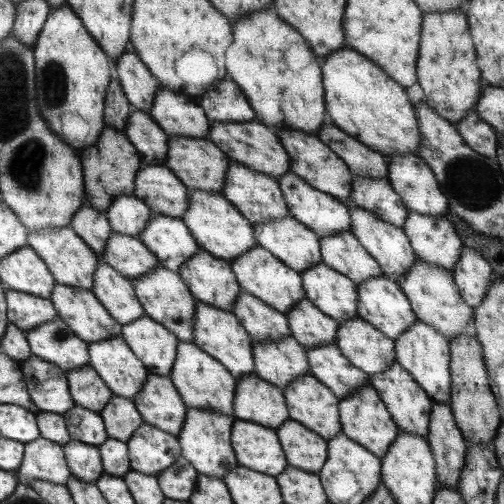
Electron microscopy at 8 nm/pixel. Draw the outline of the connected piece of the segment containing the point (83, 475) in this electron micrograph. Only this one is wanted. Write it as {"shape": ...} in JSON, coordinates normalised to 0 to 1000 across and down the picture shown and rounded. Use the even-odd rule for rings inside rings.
{"shape":[[[139,871],[133,881],[123,883],[123,891],[139,944],[147,944],[169,960],[187,960],[202,942],[194,887]]]}

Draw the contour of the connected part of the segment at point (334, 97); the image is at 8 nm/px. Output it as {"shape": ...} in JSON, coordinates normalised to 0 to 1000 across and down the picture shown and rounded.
{"shape":[[[687,91],[649,109],[633,131],[649,240],[760,312],[778,306],[829,308],[829,246],[804,177],[738,121]]]}

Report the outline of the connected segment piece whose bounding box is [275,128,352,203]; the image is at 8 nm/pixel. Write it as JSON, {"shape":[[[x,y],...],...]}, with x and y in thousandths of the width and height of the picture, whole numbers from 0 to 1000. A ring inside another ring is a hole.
{"shape":[[[585,254],[546,260],[573,315],[573,333],[609,367],[633,381],[653,385],[669,401],[681,403],[694,393],[698,347],[687,325],[653,298],[625,268],[605,266]]]}

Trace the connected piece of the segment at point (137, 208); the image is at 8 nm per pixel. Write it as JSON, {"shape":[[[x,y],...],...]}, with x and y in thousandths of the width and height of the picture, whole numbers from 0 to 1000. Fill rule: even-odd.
{"shape":[[[248,387],[228,389],[208,421],[222,460],[264,472],[276,468],[302,427],[286,401],[272,397],[272,391]]]}

